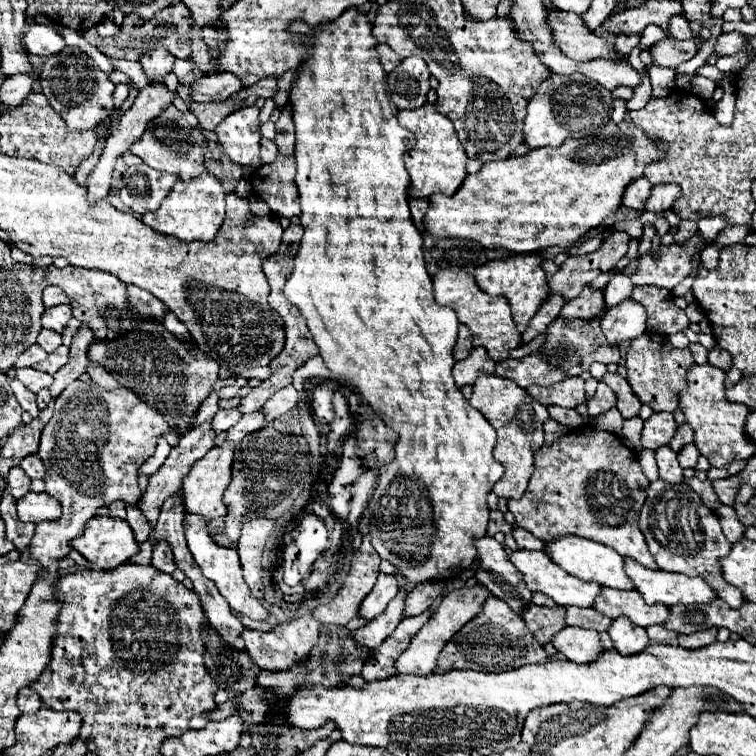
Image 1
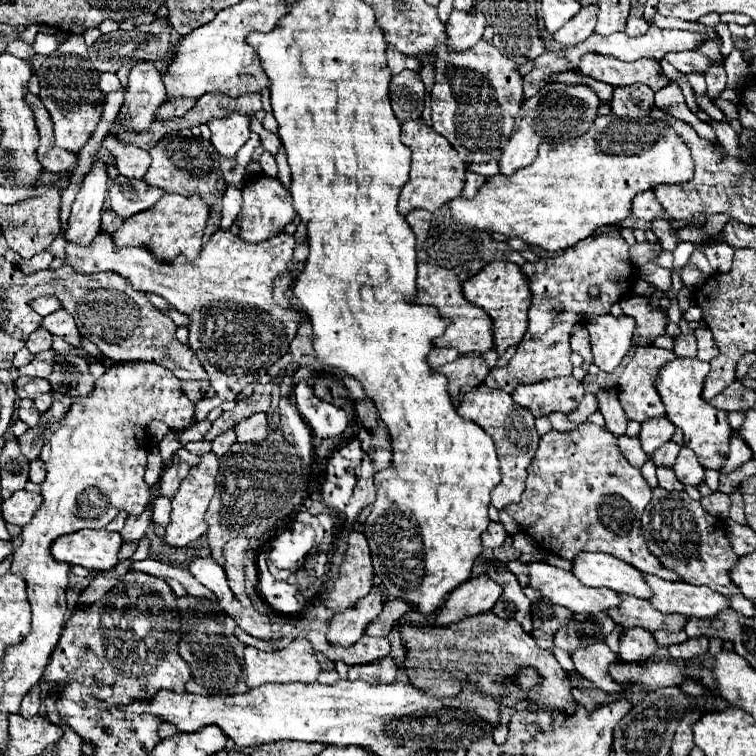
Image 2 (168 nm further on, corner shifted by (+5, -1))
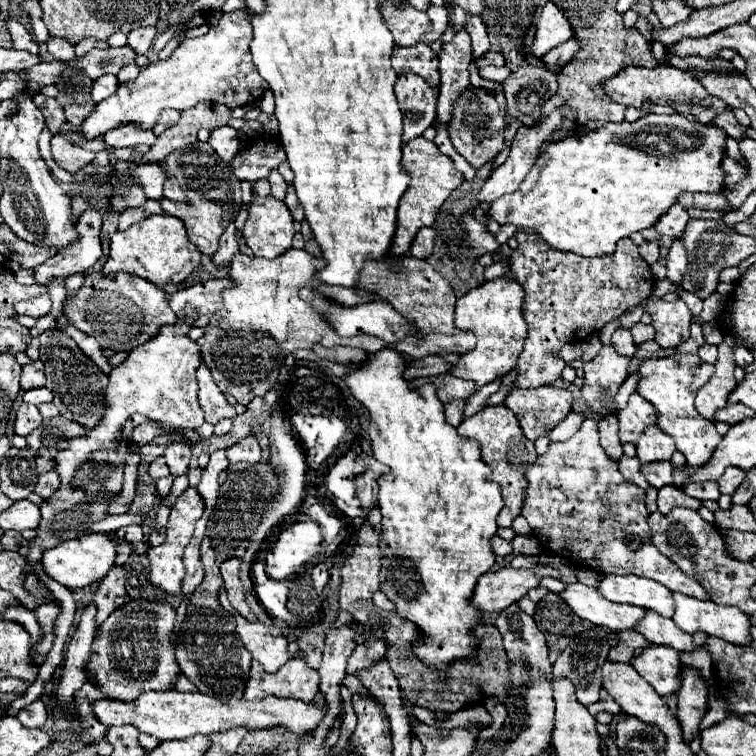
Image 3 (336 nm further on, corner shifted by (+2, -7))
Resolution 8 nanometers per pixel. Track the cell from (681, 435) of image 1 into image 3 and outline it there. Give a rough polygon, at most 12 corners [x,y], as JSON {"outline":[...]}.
{"outline":[[671,462],[641,466],[641,474],[653,488],[669,486],[673,480]]}

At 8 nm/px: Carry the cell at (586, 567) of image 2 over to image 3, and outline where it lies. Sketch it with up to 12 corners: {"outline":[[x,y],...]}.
{"outline":[[609,574],[599,592],[611,602],[675,612],[671,590],[649,578]]}

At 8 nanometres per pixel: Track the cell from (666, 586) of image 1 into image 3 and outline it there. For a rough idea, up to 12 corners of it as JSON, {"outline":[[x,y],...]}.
{"outline":[[675,592],[675,624],[731,644],[751,644],[739,608]]}

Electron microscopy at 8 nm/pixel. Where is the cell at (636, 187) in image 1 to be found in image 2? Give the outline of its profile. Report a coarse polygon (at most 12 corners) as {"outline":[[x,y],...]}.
{"outline":[[652,190],[634,196],[632,214],[640,220],[672,220]]}

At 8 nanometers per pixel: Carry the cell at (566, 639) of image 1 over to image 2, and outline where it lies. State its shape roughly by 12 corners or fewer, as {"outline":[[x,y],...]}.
{"outline":[[604,642],[584,644],[572,656],[576,670],[608,694],[624,688],[608,676],[620,658]]}

